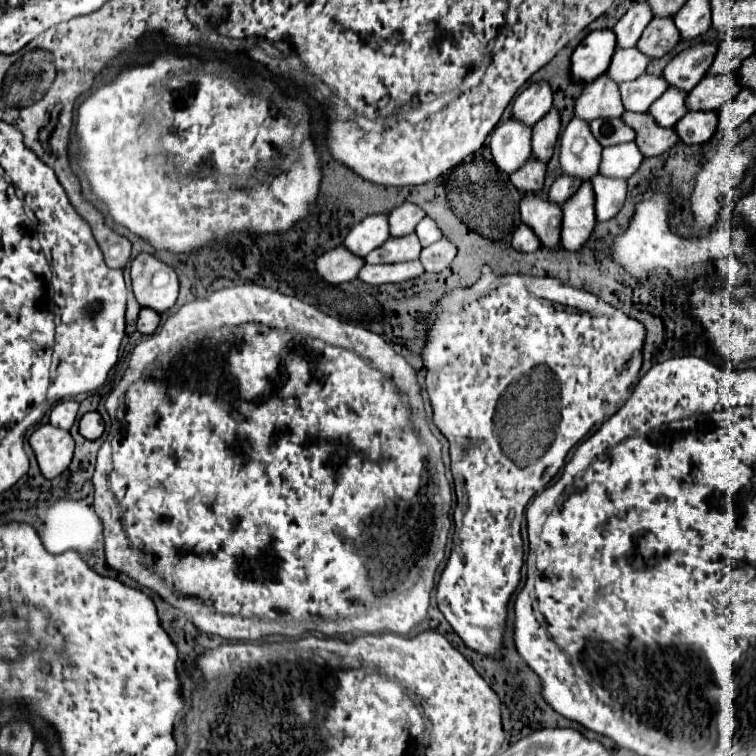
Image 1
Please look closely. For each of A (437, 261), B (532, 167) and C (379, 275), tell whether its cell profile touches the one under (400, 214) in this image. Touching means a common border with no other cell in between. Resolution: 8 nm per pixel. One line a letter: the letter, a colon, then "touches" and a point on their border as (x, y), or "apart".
A: apart
B: apart
C: apart

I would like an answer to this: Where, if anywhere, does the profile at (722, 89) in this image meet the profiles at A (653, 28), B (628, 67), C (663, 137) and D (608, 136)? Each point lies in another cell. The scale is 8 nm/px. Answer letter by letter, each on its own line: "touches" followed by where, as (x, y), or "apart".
A: apart
B: apart
C: apart
D: apart

